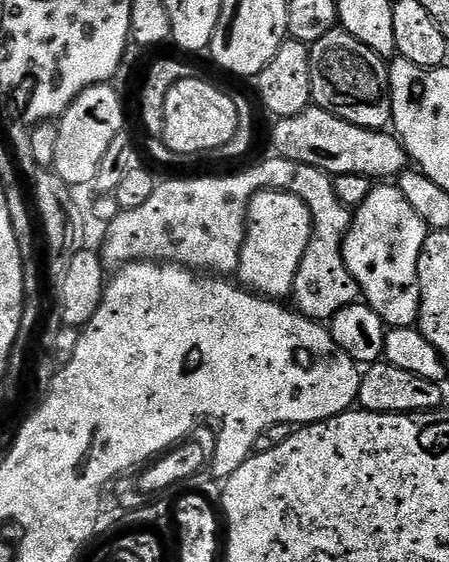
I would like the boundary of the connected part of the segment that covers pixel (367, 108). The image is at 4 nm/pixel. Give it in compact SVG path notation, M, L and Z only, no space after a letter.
M343 29L331 30L310 46L309 64L312 102L316 106L367 130L379 131L390 126L393 106L387 93L389 69L386 60L363 45L363 41Z

